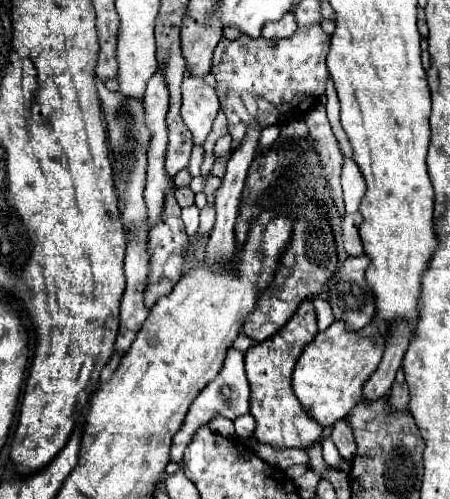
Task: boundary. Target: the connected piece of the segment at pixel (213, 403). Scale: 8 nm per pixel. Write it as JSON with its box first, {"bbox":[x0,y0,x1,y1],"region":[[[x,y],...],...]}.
{"bbox":[172,347,250,461],"region":[[[234,347],[228,349],[224,365],[220,369],[220,373],[200,391],[200,395],[194,399],[194,403],[190,405],[190,411],[184,419],[184,425],[180,427],[180,431],[174,435],[172,441],[172,461],[180,461],[184,455],[184,449],[188,447],[194,431],[198,431],[198,427],[208,425],[214,417],[222,415],[228,419],[238,419],[238,415],[246,415],[250,413],[250,387],[248,387],[248,379],[246,379],[246,371],[244,371],[244,353],[236,351]]]}

